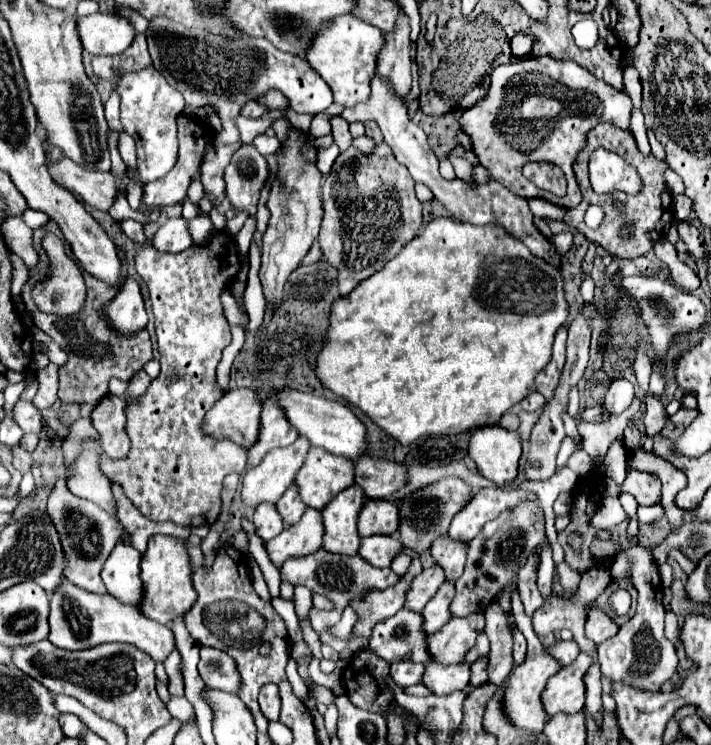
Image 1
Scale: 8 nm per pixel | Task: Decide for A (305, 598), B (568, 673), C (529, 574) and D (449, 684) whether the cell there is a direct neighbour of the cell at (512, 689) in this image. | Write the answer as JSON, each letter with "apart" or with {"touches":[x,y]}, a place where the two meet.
{"A":"apart","B":{"touches":[541,695]},"C":{"touches":[521,600]},"D":"apart"}

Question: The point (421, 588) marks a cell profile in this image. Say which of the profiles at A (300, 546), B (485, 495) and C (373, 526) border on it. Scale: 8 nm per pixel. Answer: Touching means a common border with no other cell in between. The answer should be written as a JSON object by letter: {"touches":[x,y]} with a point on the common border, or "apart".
{"A":"apart","B":"apart","C":"apart"}

